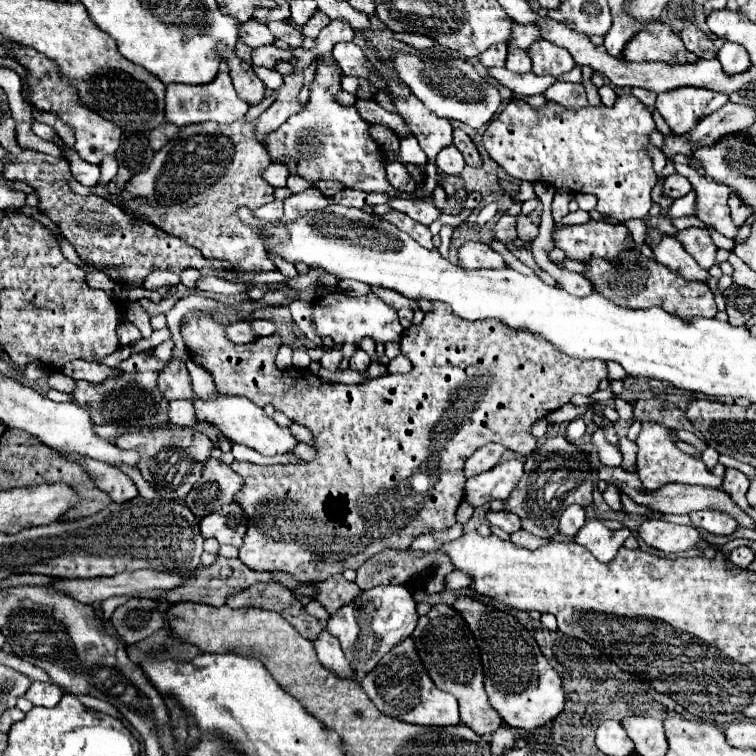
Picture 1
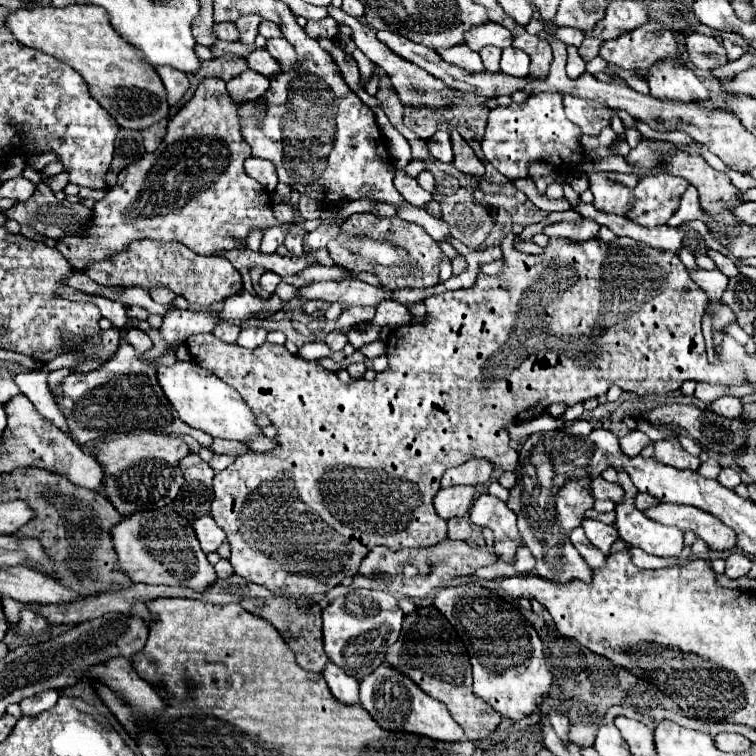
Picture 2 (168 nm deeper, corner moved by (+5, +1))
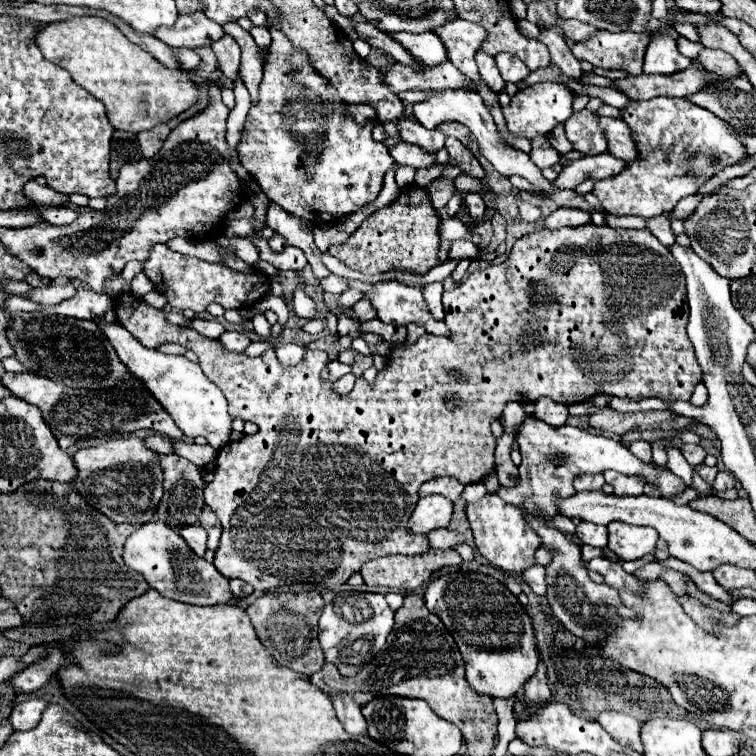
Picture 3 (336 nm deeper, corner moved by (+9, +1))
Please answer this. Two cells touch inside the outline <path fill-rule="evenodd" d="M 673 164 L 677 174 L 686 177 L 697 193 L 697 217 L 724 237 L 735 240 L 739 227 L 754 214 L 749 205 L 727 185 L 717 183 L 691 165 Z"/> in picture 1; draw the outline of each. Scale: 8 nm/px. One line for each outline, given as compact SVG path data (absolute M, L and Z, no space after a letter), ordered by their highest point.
M673 164L677 174L686 177L697 193L697 217L724 237L735 240L739 227L733 223L728 205L730 188L705 176L702 171L696 171L691 165Z
M731 192L728 198L728 205L734 225L741 227L744 222L747 222L749 217L754 214L749 205L741 201L741 198L736 192Z

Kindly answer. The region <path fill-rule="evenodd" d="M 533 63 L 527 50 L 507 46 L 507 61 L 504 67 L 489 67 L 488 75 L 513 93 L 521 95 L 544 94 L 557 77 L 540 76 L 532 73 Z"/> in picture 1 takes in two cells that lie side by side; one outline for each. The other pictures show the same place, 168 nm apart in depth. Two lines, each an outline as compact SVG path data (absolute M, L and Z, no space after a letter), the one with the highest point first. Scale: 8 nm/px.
M509 45L507 46L507 61L505 61L505 67L513 73L524 74L532 71L533 63L530 60L527 50Z
M489 67L488 75L493 77L498 83L507 87L513 93L521 95L544 94L552 84L557 82L557 77L540 76L532 73L513 73L507 67Z

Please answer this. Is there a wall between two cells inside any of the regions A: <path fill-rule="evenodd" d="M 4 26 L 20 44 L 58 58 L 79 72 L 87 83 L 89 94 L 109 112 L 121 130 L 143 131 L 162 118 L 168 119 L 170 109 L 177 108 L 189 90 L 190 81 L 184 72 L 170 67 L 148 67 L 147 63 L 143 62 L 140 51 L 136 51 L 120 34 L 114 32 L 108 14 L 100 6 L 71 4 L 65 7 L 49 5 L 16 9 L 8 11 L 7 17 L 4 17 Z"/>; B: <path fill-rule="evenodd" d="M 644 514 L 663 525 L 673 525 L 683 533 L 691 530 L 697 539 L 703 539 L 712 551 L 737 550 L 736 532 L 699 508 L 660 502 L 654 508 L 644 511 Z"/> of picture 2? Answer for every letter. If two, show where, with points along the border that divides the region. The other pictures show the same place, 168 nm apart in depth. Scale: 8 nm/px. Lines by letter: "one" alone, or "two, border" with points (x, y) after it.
A: two, border (156, 69), (155, 71), (165, 88), (166, 102), (170, 108)
B: one

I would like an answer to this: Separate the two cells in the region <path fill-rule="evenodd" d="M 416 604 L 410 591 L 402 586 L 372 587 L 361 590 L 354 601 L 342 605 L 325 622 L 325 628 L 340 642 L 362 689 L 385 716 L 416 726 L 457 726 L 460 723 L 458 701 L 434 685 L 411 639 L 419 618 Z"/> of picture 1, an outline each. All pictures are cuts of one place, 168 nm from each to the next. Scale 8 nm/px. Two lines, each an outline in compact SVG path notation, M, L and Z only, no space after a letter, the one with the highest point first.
M377 586L361 590L354 601L342 605L325 622L326 630L340 642L344 656L356 674L357 680L360 681L370 673L382 657L401 641L411 638L419 618L416 604L410 591L402 586Z
M411 638L401 641L386 653L378 665L360 680L360 685L381 713L398 721L432 728L457 726L460 723L458 701L434 685Z

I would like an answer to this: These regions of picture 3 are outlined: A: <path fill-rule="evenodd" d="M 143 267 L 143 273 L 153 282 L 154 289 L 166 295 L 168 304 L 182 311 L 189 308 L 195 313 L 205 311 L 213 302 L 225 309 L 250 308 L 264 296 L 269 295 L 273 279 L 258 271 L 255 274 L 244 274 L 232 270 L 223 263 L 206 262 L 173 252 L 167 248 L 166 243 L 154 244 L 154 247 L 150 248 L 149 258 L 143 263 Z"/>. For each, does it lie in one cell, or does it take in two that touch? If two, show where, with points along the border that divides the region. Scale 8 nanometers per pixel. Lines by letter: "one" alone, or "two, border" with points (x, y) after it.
A: one

